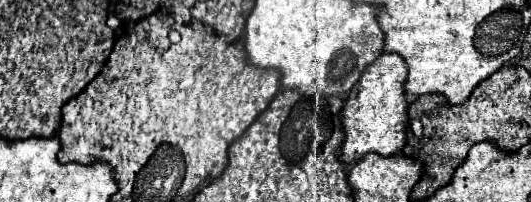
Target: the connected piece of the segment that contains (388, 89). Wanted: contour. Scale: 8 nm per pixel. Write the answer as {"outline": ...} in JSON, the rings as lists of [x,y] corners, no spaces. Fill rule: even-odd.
{"outline":[[[383,52],[375,62],[371,62],[361,74],[359,82],[351,88],[347,102],[343,106],[343,152],[341,160],[353,164],[367,152],[375,154],[395,154],[401,152],[407,138],[409,126],[409,100],[405,94],[407,82],[407,62],[397,52]]]}

